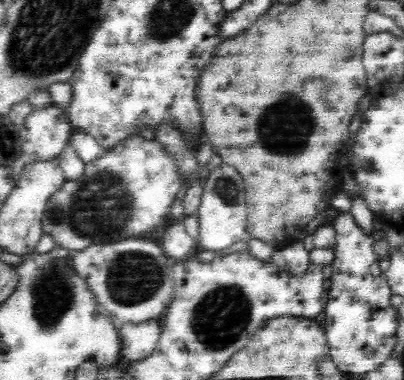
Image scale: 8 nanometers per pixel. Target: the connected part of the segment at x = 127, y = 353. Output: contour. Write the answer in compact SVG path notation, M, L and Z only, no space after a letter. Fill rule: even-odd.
M158 320L139 325L123 323L118 331L122 345L121 354L130 361L140 361L152 354L160 336L160 323Z

